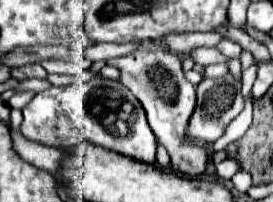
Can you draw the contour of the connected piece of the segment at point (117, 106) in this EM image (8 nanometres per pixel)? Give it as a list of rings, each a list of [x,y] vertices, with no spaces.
[[[93,79],[85,85],[51,87],[37,93],[23,109],[21,133],[27,139],[59,149],[75,147],[77,141],[89,141],[125,157],[155,165],[157,139],[149,129],[143,105],[125,89],[125,85],[111,79]]]

